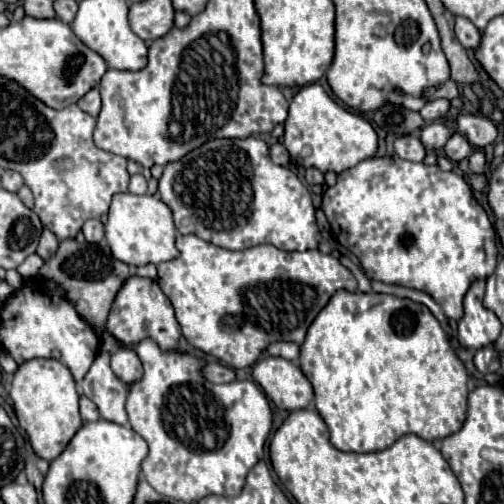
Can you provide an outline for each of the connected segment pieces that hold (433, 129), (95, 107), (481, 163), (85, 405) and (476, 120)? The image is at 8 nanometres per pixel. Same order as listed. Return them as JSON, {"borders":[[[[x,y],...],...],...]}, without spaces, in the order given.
{"borders":[[[[441,121],[429,123],[421,129],[421,143],[425,145],[425,149],[431,149],[431,151],[445,147],[449,137],[451,137],[451,131]]],[[[93,87],[85,97],[81,97],[79,99],[79,103],[77,103],[85,113],[89,113],[89,115],[93,115],[93,117],[97,117],[99,115],[99,111],[101,111],[101,97],[99,97],[99,87]]],[[[475,151],[471,157],[469,157],[469,167],[473,173],[479,173],[483,175],[485,173],[485,155],[481,151]]],[[[81,395],[81,419],[85,421],[85,423],[89,423],[91,419],[99,419],[101,415],[99,415],[99,409],[95,407],[95,403],[91,403],[91,399],[87,399],[85,395]]],[[[461,115],[457,119],[459,131],[475,147],[487,147],[497,139],[497,127],[483,115]]]]}

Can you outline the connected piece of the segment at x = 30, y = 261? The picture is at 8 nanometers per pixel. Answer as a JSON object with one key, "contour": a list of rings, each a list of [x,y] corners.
{"contour":[[[29,255],[25,261],[23,261],[23,265],[19,265],[19,273],[25,277],[25,279],[29,279],[29,277],[35,277],[37,273],[39,273],[39,267],[43,267],[43,259],[39,257],[39,255]]]}

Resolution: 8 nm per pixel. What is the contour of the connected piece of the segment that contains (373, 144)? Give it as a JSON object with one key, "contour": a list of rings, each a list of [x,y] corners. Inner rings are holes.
{"contour":[[[313,83],[301,87],[291,101],[283,145],[299,165],[339,175],[345,169],[355,167],[365,157],[373,157],[379,149],[379,137],[365,117],[345,109],[331,95],[327,95],[319,83]]]}

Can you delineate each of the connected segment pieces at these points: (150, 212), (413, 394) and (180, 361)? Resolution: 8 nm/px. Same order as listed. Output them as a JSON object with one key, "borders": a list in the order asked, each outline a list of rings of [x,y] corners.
{"borders":[[[[133,193],[115,195],[105,225],[105,237],[113,257],[131,267],[141,267],[147,263],[159,265],[179,255],[175,247],[175,225],[171,209],[155,195],[133,195]]],[[[345,289],[337,291],[329,299],[329,303],[319,311],[319,315],[313,319],[311,327],[307,329],[305,341],[301,345],[299,369],[303,371],[303,375],[309,379],[309,383],[315,389],[315,407],[329,427],[333,447],[337,447],[339,451],[355,451],[355,453],[381,451],[381,449],[387,449],[389,445],[393,445],[401,435],[407,435],[407,433],[415,433],[425,441],[443,439],[443,437],[449,437],[455,431],[459,431],[459,427],[463,427],[465,417],[467,417],[467,393],[469,393],[469,389],[467,389],[465,365],[461,363],[461,359],[451,349],[447,333],[441,329],[439,321],[431,315],[431,311],[425,305],[415,303],[411,299],[401,299],[401,297],[385,295],[385,293],[361,293],[361,291],[351,293],[351,291],[345,291]]],[[[151,339],[141,341],[133,349],[139,355],[145,373],[141,381],[131,385],[125,409],[131,427],[149,445],[149,455],[141,465],[149,485],[161,495],[185,503],[199,501],[207,495],[239,495],[247,473],[263,457],[263,447],[271,433],[273,415],[265,393],[253,381],[235,379],[225,385],[209,383],[199,375],[201,365],[197,357],[179,351],[163,353]]]]}

